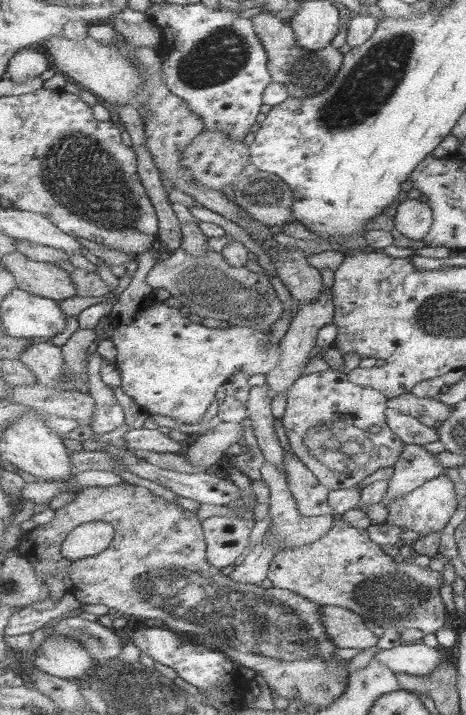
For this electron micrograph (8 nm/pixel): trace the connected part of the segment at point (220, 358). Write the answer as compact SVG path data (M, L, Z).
M153 298L137 312L131 324L114 324L111 318L110 320L113 332L109 339L115 342L118 348L115 365L121 374L121 388L149 415L169 416L179 423L204 422L209 406L215 402L217 390L224 386L225 382L231 381L235 374L245 373L249 374L249 377L267 375L267 372L281 364L281 345L269 343L270 329L255 329L247 325L209 328L201 323L191 322L179 312L179 308Z

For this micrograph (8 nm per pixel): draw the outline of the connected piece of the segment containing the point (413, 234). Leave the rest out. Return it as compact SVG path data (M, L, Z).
M406 199L396 208L396 230L413 241L422 242L434 224L434 211L429 202Z

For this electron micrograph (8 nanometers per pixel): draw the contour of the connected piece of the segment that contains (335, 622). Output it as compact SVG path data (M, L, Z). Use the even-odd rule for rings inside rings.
M325 605L322 611L325 630L337 648L373 648L379 642L359 613L335 605Z

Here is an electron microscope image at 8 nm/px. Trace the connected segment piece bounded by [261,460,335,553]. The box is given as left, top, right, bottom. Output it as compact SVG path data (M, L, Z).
M265 460L261 468L261 475L271 492L268 508L271 522L266 530L269 531L269 536L267 537L269 537L269 543L277 541L277 545L279 545L277 553L281 553L283 549L287 550L287 547L293 549L293 547L302 547L313 543L331 531L335 523L333 515L321 517L298 516L297 503L288 488L287 476L283 475L274 465L271 465L268 460Z

